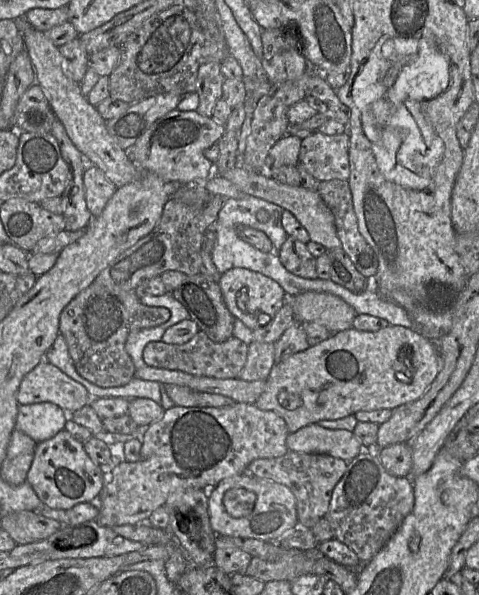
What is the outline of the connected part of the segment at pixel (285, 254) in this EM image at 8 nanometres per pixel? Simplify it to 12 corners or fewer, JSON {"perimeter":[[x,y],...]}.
{"perimeter":[[288,236],[277,252],[283,266],[306,279],[318,278],[305,243]]}

